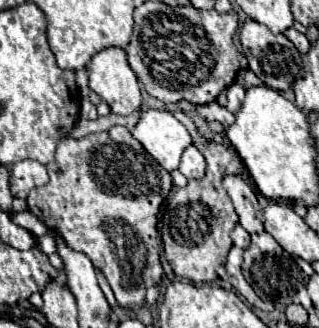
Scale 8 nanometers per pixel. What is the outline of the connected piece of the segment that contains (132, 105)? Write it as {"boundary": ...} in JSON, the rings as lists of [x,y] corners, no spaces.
{"boundary":[[[104,49],[88,63],[90,89],[110,105],[116,115],[130,115],[142,103],[140,85],[122,49]]]}

